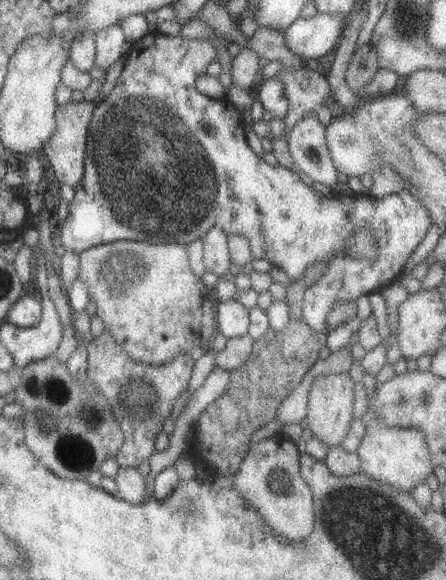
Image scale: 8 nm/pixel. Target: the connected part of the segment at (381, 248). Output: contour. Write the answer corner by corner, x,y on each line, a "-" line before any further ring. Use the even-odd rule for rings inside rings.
148,31
142,38
131,42
129,49
123,55
125,58
124,68
114,84
114,88
108,92
108,96
94,104
92,116
89,118
88,130
86,133
85,155
83,175
80,182
73,187
73,197
68,207
68,214
64,222
57,223
60,244
65,251
80,253
87,248
101,244
112,243
121,240
136,240
151,245
157,244
179,244
187,245
190,241
200,239
201,236
217,226
224,234
237,234
243,236
248,242
250,256
254,260
267,260
271,266
281,268
290,281
298,280
314,261
326,261
325,271
321,273
318,280
309,284
303,291
301,302
301,319
306,326
318,332
328,332
326,328
326,317
338,303
355,301
358,296
368,295
386,288
402,275
403,266
408,257
413,253
417,244
424,238
426,231
430,228
430,216
424,212
422,203
415,199
408,192
390,194
382,198
370,198
367,195
358,195
350,198
350,202
343,201
339,197
331,196
328,192
316,186
307,186
298,178
297,172
291,172
286,167
280,165
269,165
262,157
258,157
252,152
246,143
240,111
230,102
224,99
212,99
209,95
202,95
196,91
193,83
196,78
206,74
206,67
210,63
216,62
216,51
209,39
182,39
180,36
171,37
161,34
158,31
-
366,227
375,240
377,254
375,260
365,260
365,258
353,258
347,252
347,244
353,237
354,228

